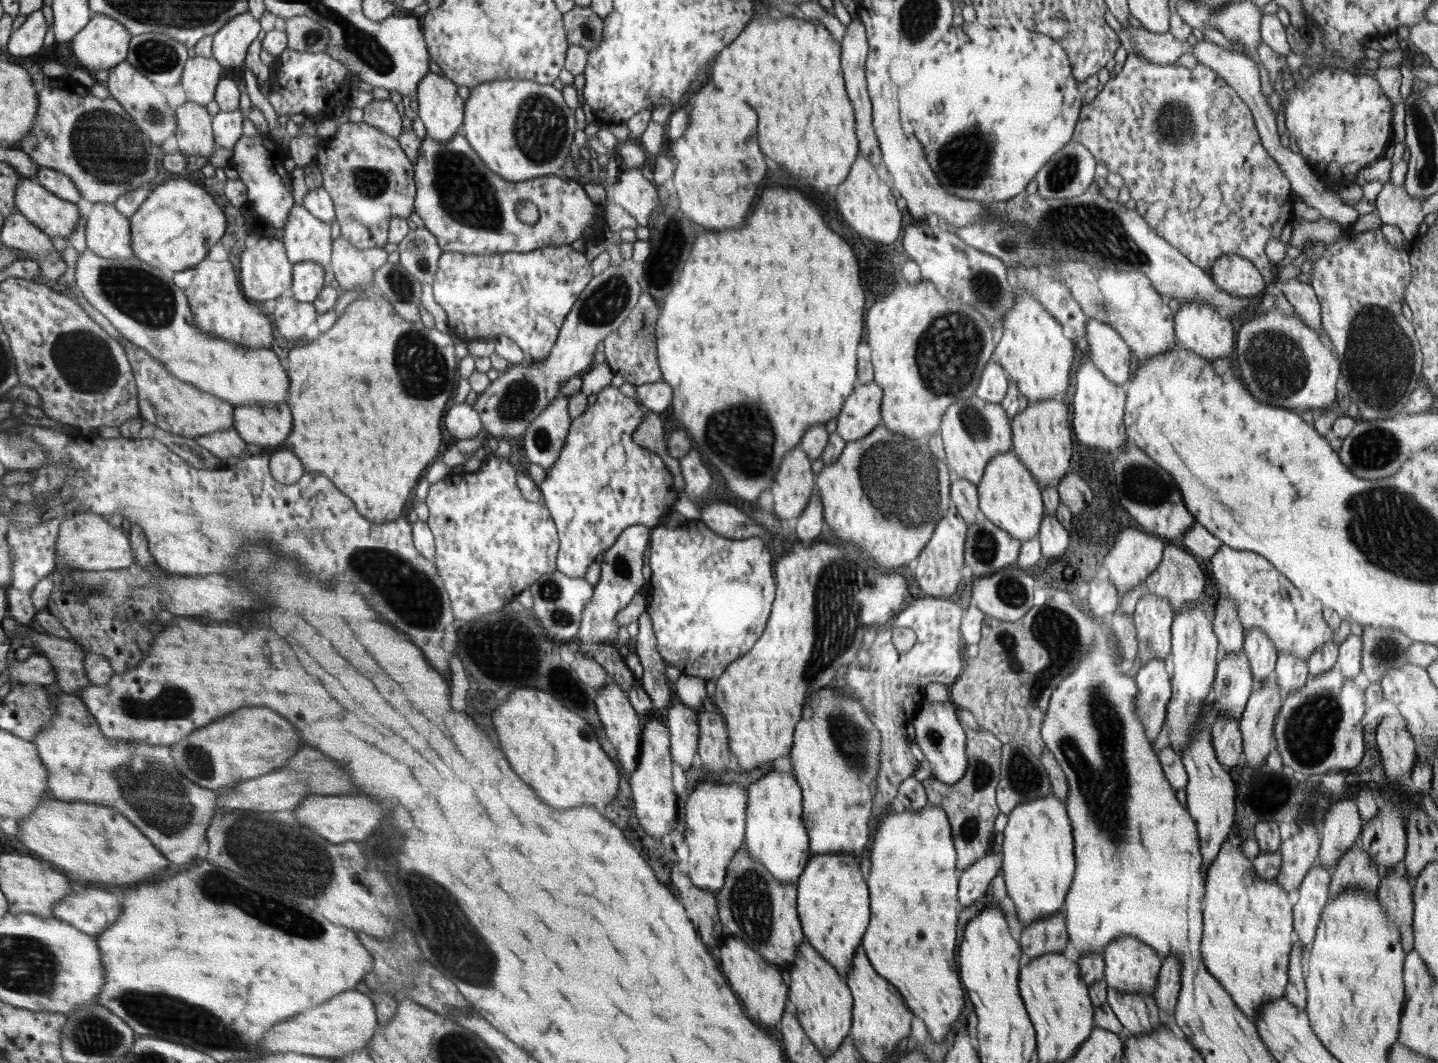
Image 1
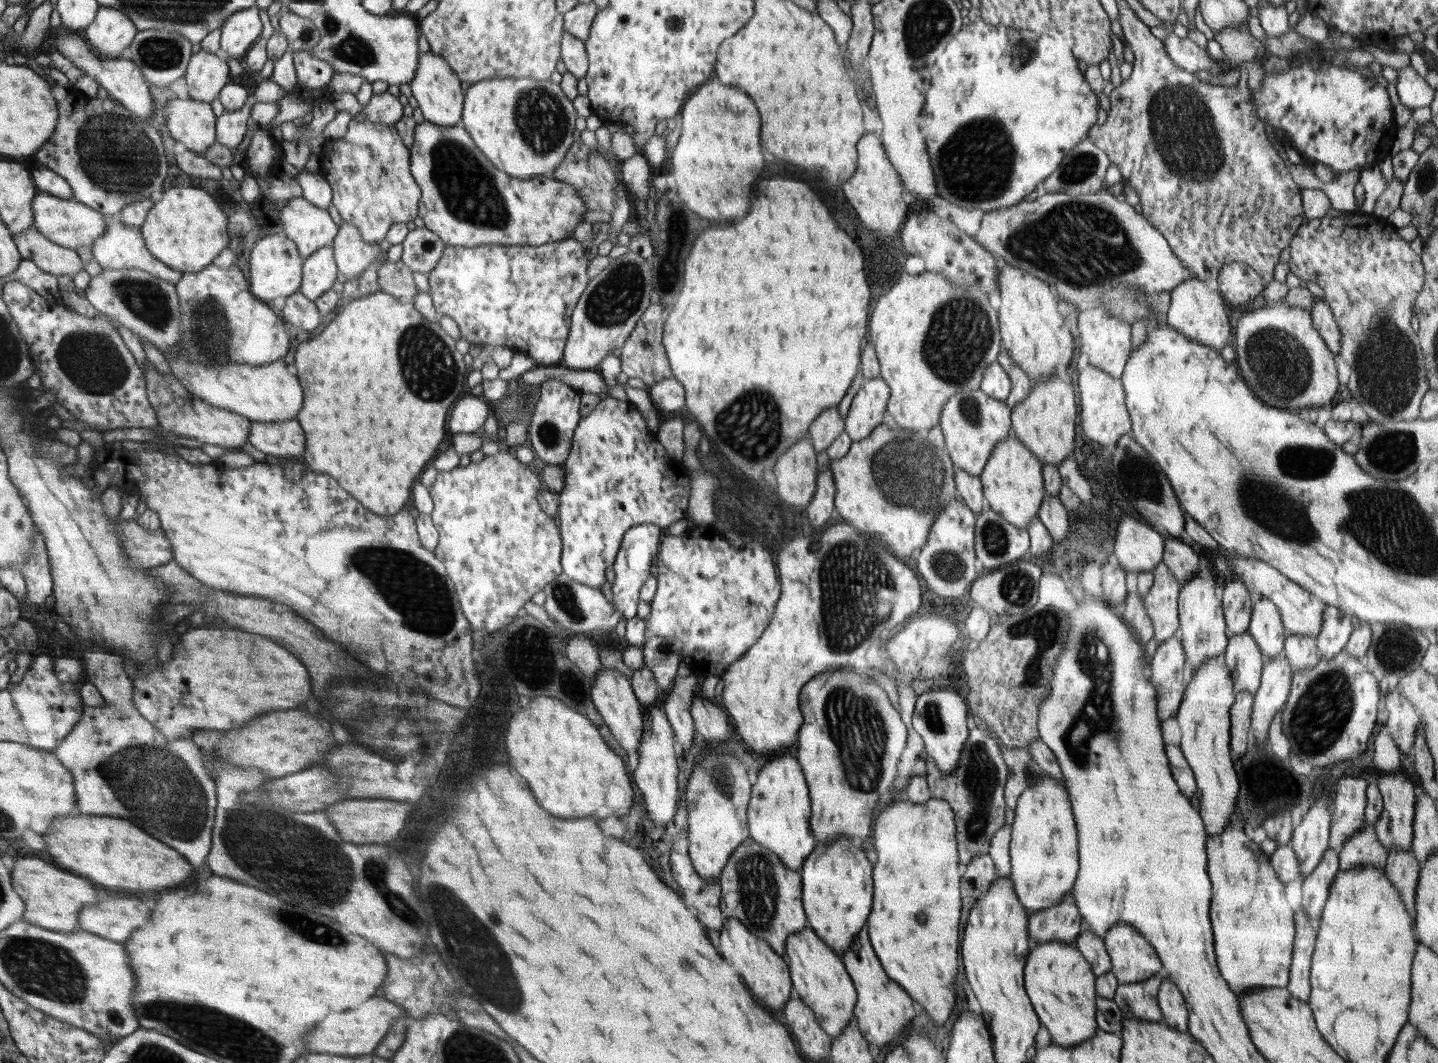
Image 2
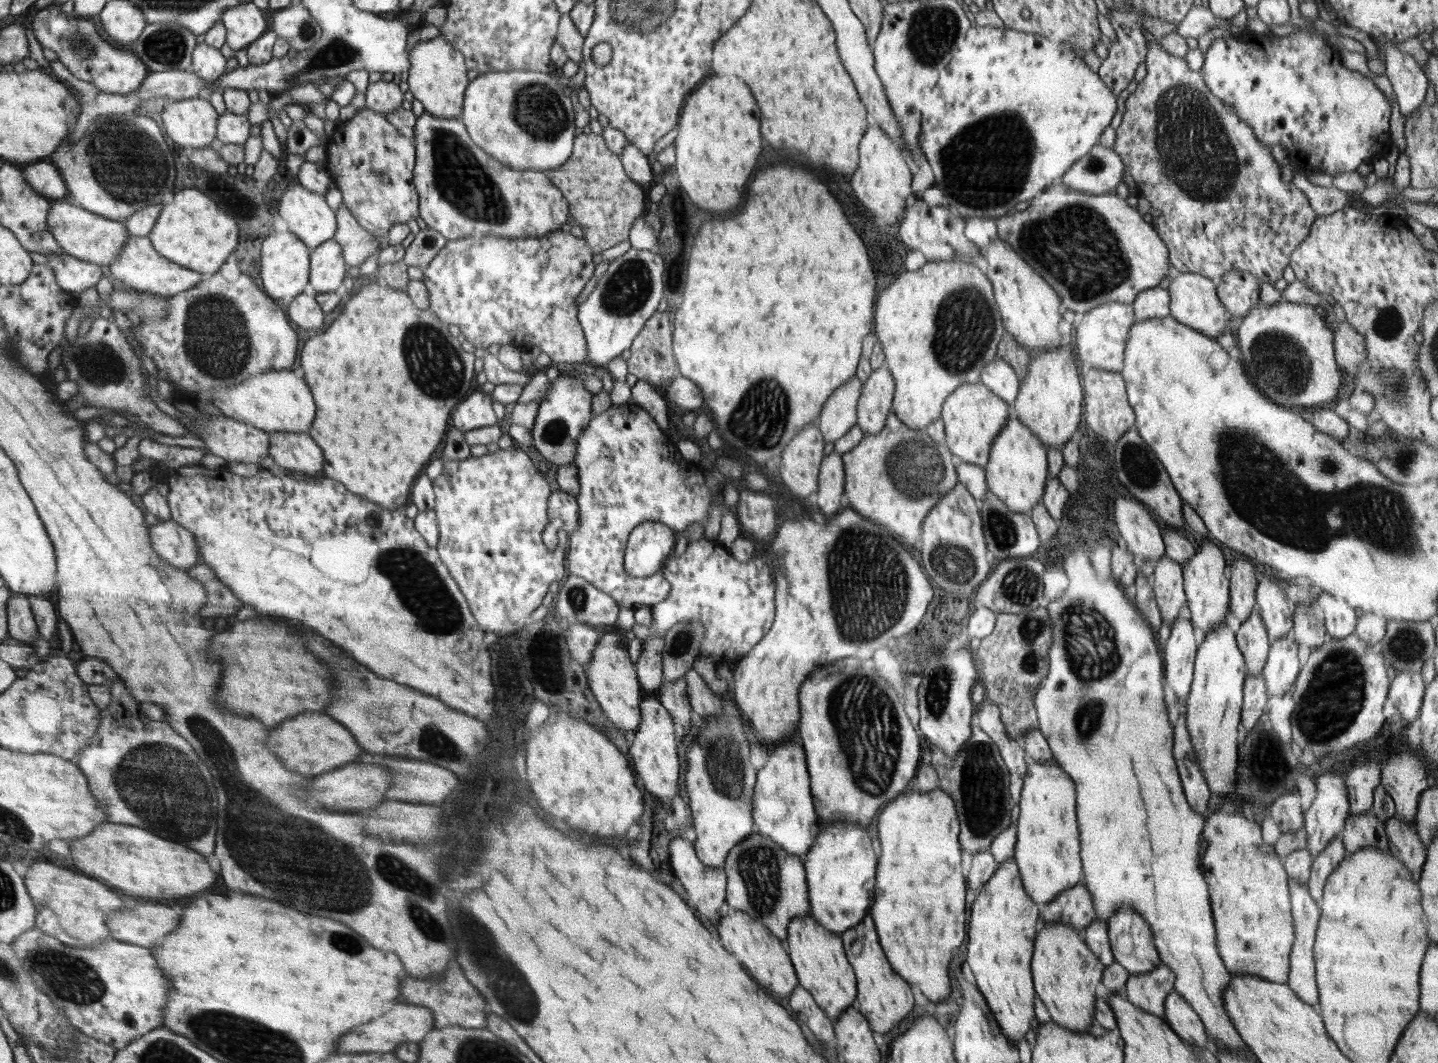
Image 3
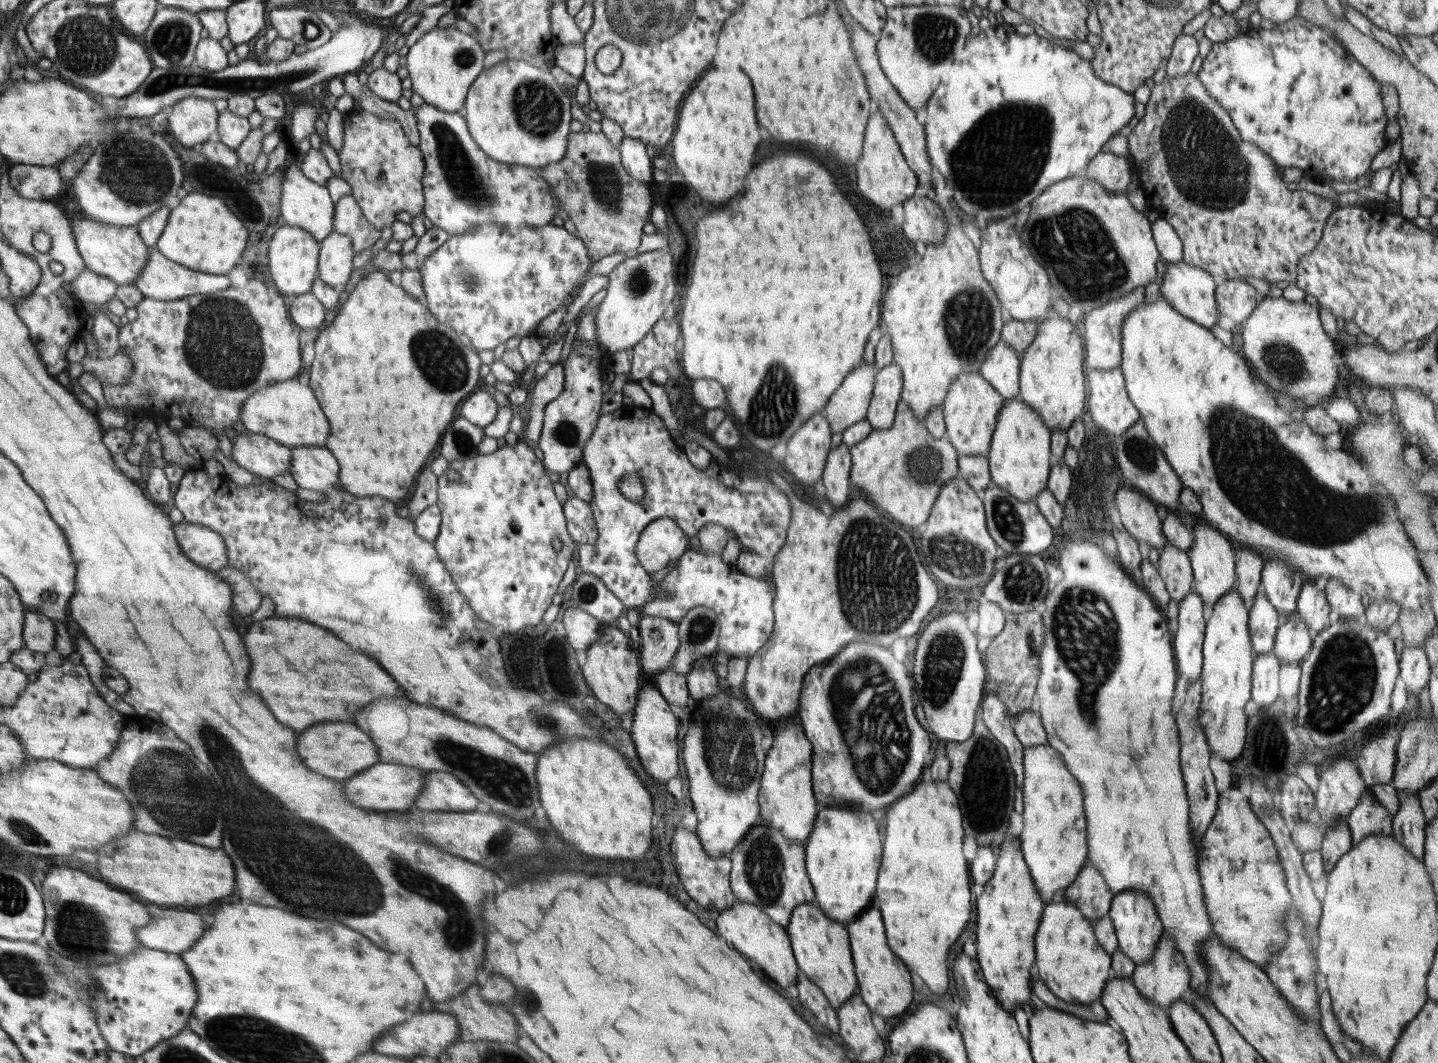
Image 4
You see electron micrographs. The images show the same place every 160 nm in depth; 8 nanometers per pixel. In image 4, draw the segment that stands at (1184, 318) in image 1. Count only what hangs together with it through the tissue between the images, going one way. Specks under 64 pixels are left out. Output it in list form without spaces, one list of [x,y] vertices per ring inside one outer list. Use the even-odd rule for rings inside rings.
[[[1182,262],[1176,264],[1168,263],[1163,281],[1160,282],[1160,291],[1163,298],[1176,309],[1182,316],[1193,320],[1196,324],[1201,324],[1203,327],[1211,329],[1218,322],[1219,310],[1216,303],[1216,284],[1213,276],[1188,264]]]

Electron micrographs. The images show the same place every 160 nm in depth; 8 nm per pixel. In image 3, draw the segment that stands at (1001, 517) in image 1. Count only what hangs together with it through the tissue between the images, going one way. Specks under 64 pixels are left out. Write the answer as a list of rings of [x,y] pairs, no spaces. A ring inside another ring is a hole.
[[[1010,406],[1007,423],[992,442],[985,466],[987,487],[1014,512],[1028,513],[1043,499],[1049,477],[1047,449]]]

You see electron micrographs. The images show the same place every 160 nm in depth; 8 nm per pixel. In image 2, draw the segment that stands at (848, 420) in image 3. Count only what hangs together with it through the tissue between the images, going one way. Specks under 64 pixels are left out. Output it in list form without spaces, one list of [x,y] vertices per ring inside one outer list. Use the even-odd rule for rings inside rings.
[[[834,405],[822,411],[810,425],[807,437],[814,445],[814,450],[819,453],[826,450],[845,431],[845,418]]]

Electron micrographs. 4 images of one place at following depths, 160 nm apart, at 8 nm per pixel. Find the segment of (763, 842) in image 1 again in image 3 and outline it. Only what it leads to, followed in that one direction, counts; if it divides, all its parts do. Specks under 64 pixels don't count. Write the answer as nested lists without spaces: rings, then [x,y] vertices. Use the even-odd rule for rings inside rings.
[[[784,744],[772,750],[768,762],[757,772],[752,816],[756,832],[771,838],[774,844],[792,856],[798,855],[805,859],[818,836],[820,818],[816,816],[802,744]]]

